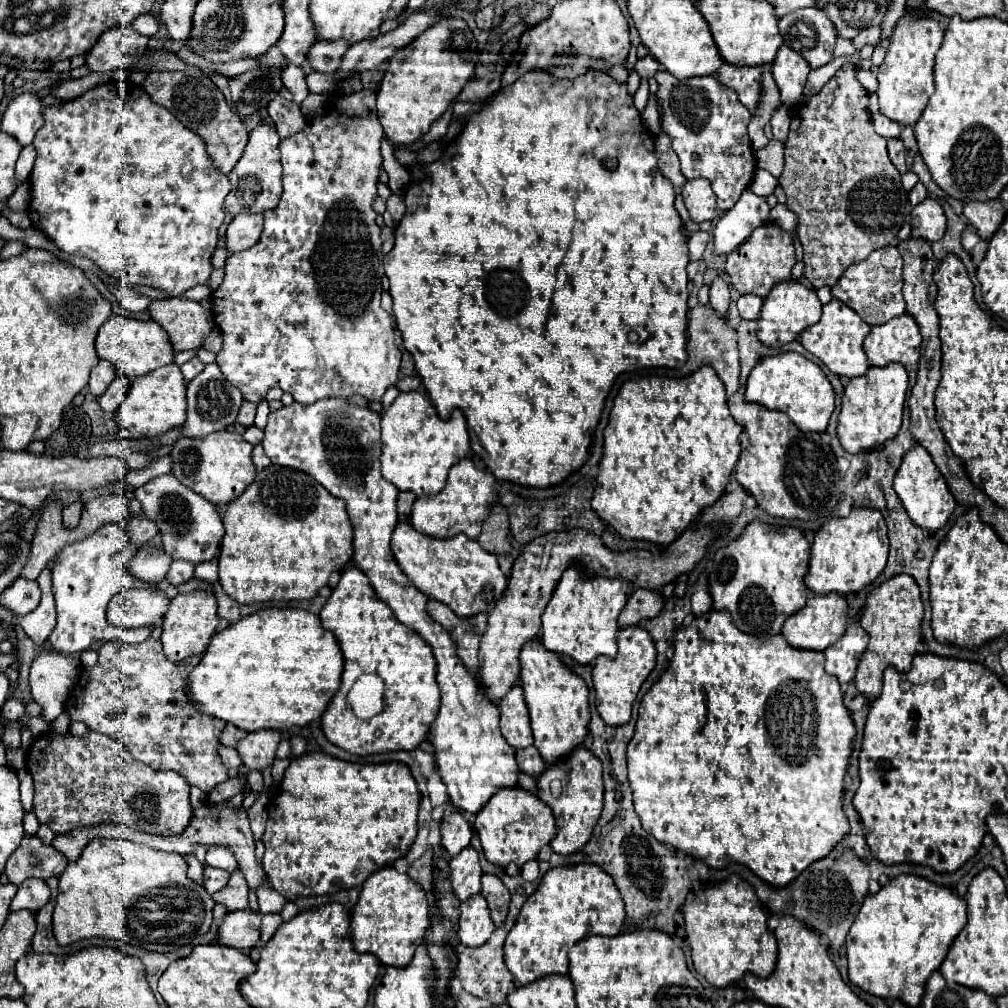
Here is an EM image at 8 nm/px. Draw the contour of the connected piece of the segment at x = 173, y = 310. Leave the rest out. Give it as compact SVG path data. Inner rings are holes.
M188 298L152 300L148 312L152 320L168 332L176 352L198 350L212 330L210 314L198 302Z

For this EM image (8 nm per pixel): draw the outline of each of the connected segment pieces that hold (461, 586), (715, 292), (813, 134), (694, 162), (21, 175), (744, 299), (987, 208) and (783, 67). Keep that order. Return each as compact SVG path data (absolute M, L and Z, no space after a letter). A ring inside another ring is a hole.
M402 522L392 534L392 552L418 590L444 602L460 618L482 612L488 614L508 588L508 578L500 570L494 554L482 550L478 542L470 540L466 534L458 534L450 540L438 540L420 534L412 530L410 524Z
M716 278L710 286L710 306L716 310L720 318L728 318L730 306L730 288L722 278Z
M854 60L846 62L844 66L840 66L840 70L834 74L834 78L830 78L830 82L828 82L816 96L812 96L812 98L808 100L808 104L796 108L796 110L792 112L792 124L790 124L788 140L784 142L784 160L786 160L786 166L784 166L784 172L782 172L782 176L778 178L778 182L780 182L780 186L784 188L784 192L786 192L786 196L788 196L788 202L786 202L788 210L792 210L792 212L798 214L798 220L800 220L800 224L798 224L798 238L800 238L800 244L802 244L802 248L804 248L804 276L812 282L814 288L834 286L850 264L864 260L872 250L878 250L878 248L884 248L884 246L894 244L896 234L898 234L898 230L902 228L902 224L904 224L904 220L906 220L908 192L906 192L904 186L902 186L902 176L900 176L900 172L894 168L894 164L892 164L890 158L888 158L886 140L874 132L870 114L868 114L868 92L866 92L864 86L858 82L856 72L858 72L856 62L854 62Z
M666 70L656 72L658 96L664 108L664 130L672 138L672 148L680 158L682 174L692 178L706 178L718 196L718 208L730 210L740 194L750 186L756 158L748 138L750 112L740 104L734 90L722 86L714 76L700 76L678 80Z
M34 144L24 146L24 150L22 150L22 154L20 154L18 162L16 162L18 184L22 184L22 182L24 182L24 180L30 176L32 168L34 168L34 160L36 160L36 148L34 148Z
M744 294L738 298L738 312L742 316L742 320L756 320L758 314L760 314L760 308L762 308L762 298L756 296L756 294Z
M998 198L998 200L990 200L990 202L970 202L970 204L966 204L964 216L968 218L968 222L972 226L976 226L976 232L982 240L990 240L992 234L1002 224L1006 212L1004 212L1004 206Z
M782 44L778 48L776 60L772 64L772 76L778 84L784 104L794 106L794 102L798 102L802 98L802 90L806 86L808 74L810 74L808 62L798 52L794 52L786 44Z

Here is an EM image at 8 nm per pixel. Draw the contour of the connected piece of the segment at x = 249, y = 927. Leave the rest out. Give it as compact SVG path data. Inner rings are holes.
M250 908L238 910L238 912L228 912L220 926L218 940L226 946L248 952L260 940L260 926L262 926L260 912L254 912Z

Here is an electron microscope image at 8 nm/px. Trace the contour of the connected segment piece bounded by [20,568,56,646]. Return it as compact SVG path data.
M44 568L38 576L38 584L42 588L42 602L36 610L20 618L20 624L24 632L34 640L34 644L44 646L48 640L48 634L52 634L56 626L56 610L54 610L54 598L52 598L52 586L50 586L50 570Z

